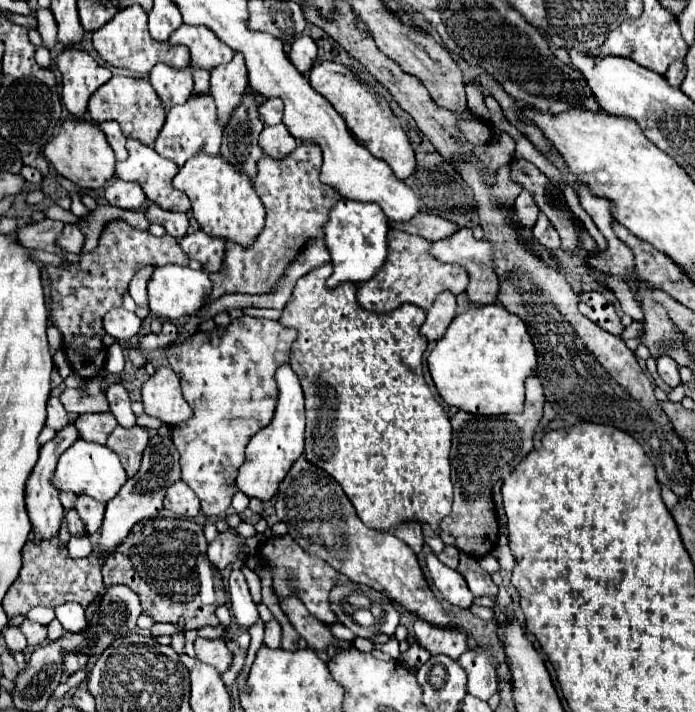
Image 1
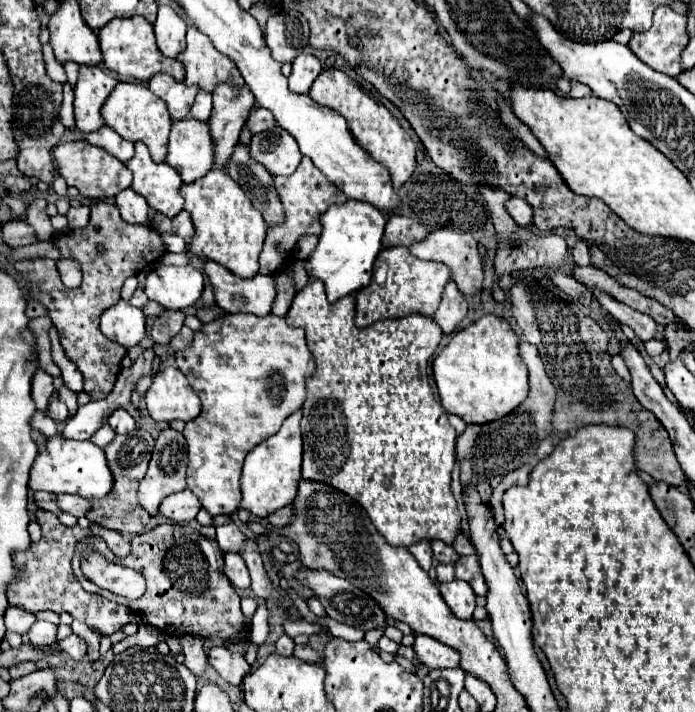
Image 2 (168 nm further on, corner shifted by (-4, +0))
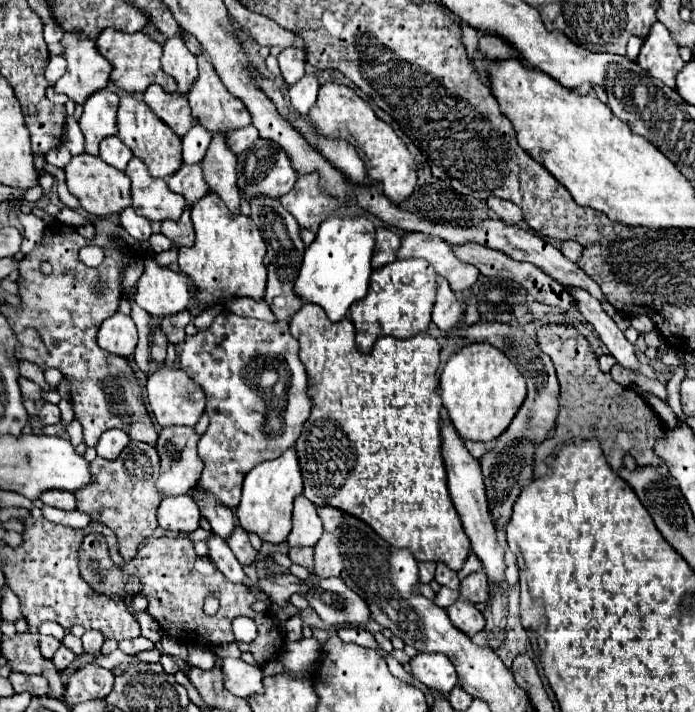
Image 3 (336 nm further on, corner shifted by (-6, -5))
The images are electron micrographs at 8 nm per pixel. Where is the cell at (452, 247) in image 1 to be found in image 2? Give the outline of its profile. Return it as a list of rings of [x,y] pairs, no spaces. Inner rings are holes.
[[[440,228],[440,230],[430,232],[424,240],[420,240],[420,242],[416,242],[416,244],[410,244],[408,250],[410,250],[414,256],[418,256],[420,260],[434,260],[434,262],[446,264],[446,266],[450,268],[452,280],[456,282],[458,290],[460,290],[464,296],[472,296],[472,294],[476,294],[478,290],[482,290],[484,270],[482,270],[482,260],[480,260],[480,254],[478,254],[478,244],[474,242],[472,236],[462,234],[462,232],[454,232],[454,230]]]

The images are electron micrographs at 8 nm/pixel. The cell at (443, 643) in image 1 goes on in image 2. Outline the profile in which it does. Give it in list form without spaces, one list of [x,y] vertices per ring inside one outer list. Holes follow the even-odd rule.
[[[422,634],[416,636],[416,642],[412,648],[416,652],[416,658],[430,670],[456,668],[458,660],[460,660],[460,654],[456,650],[452,650],[450,646],[444,646],[442,642],[438,642],[434,638],[422,636]]]

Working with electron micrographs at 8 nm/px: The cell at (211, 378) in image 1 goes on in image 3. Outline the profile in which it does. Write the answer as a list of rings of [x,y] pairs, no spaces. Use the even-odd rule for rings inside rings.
[[[228,309],[216,315],[208,329],[194,337],[186,337],[180,353],[180,369],[204,389],[206,413],[210,419],[206,433],[198,441],[198,455],[204,461],[202,477],[196,483],[198,495],[212,495],[228,509],[236,509],[244,475],[256,463],[276,459],[284,453],[284,449],[296,443],[312,407],[308,397],[308,373],[298,351],[298,341],[290,335],[286,321],[268,323],[260,319],[246,319]],[[264,369],[284,373],[280,377],[286,379],[282,411],[276,411],[272,407],[274,397],[266,399],[258,387]]]

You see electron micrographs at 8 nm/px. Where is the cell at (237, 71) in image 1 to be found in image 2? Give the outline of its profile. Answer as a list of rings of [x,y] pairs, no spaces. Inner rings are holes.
[[[220,84],[214,92],[214,108],[208,120],[212,142],[216,148],[214,166],[226,170],[226,164],[238,144],[240,130],[254,106],[252,92],[244,88],[232,88],[230,84]]]

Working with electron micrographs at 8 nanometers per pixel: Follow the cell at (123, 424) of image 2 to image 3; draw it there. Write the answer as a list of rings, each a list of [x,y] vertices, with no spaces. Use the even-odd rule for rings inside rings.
[[[110,429],[100,437],[100,441],[96,445],[96,451],[98,451],[100,457],[116,459],[128,443],[130,443],[130,437],[122,429]]]

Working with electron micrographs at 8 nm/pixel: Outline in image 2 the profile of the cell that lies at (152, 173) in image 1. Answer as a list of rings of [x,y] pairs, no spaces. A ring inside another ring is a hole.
[[[136,142],[136,154],[132,160],[126,162],[126,166],[134,172],[130,188],[144,196],[150,208],[168,218],[174,218],[182,210],[184,206],[184,200],[180,196],[182,180],[178,172],[166,162],[162,164],[152,162],[150,152],[142,142]]]

